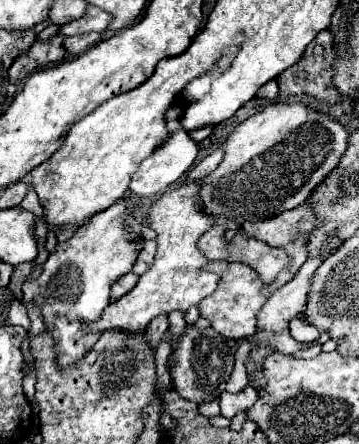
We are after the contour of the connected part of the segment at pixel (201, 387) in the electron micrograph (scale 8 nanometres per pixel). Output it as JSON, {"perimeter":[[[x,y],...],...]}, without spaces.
{"perimeter":[[[188,324],[184,330],[186,332],[182,332],[182,336],[176,340],[176,348],[172,352],[174,364],[170,364],[170,376],[174,388],[182,398],[194,400],[198,404],[214,400],[222,394],[228,376],[232,374],[238,342],[224,338],[222,334],[214,332],[214,328],[206,328],[202,334],[194,324]]]}

